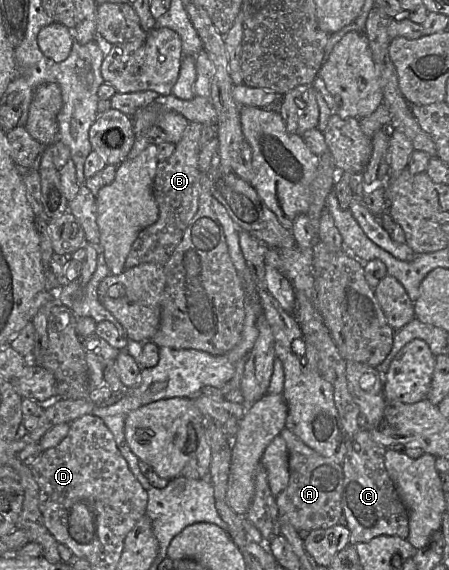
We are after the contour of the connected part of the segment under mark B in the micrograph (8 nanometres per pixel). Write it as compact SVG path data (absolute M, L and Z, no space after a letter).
M189 122L182 138L175 144L173 154L157 164L153 183L153 195L158 207L158 218L143 229L126 257L125 269L143 263L164 266L181 242L184 232L198 209L201 172L198 169L201 123Z

